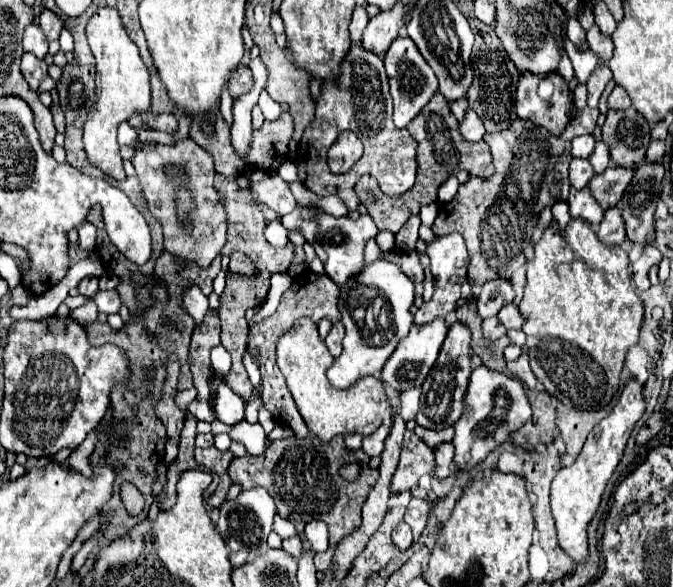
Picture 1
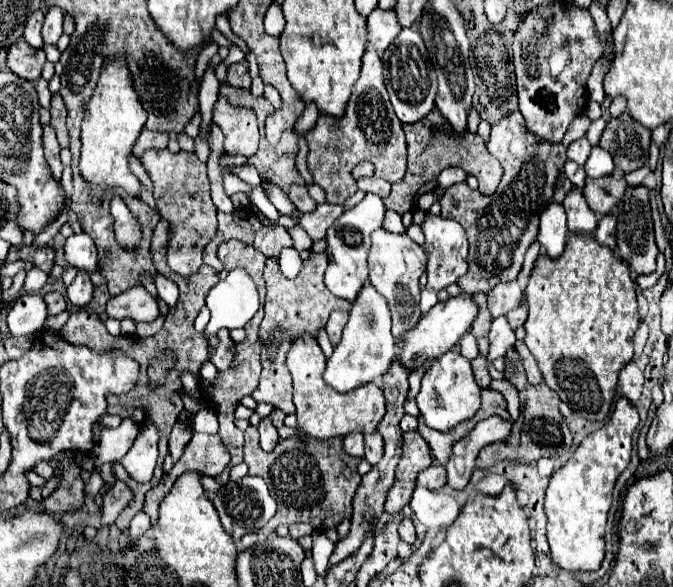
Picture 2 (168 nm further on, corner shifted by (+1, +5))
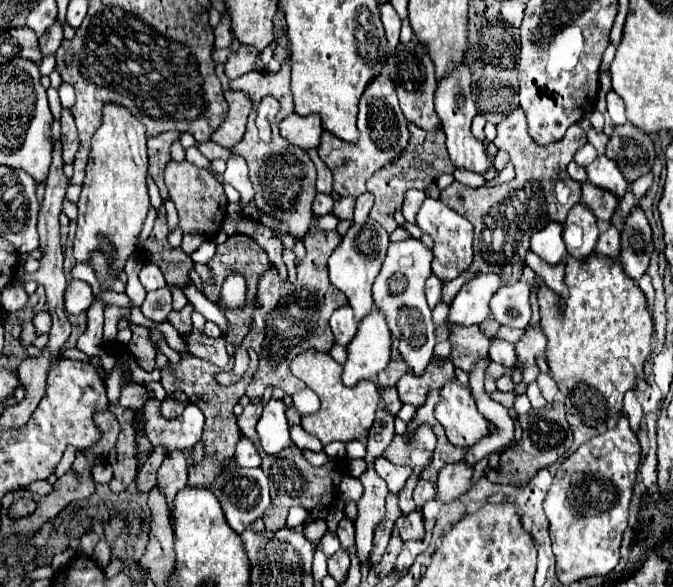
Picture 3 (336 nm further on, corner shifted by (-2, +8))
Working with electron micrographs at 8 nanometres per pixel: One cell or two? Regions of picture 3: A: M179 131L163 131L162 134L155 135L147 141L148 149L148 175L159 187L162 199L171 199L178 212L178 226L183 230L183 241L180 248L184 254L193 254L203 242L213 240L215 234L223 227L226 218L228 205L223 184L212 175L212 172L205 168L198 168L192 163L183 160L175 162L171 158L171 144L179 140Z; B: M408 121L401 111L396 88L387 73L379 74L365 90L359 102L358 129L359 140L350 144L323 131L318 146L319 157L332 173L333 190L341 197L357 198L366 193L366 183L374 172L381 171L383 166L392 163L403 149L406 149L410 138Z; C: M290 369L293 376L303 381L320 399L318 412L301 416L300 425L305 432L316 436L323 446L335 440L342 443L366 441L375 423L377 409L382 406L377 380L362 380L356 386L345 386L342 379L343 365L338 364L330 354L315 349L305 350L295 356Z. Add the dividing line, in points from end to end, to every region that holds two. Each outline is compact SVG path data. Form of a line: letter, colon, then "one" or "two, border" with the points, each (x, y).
A: two, border (171, 160), (163, 170), (163, 183), (168, 198)
B: one
C: one

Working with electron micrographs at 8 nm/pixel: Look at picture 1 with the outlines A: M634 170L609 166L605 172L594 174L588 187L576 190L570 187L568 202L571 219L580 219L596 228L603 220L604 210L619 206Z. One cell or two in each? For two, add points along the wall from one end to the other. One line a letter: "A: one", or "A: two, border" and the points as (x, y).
A: two, border (588, 187), (587, 189), (603, 211)

